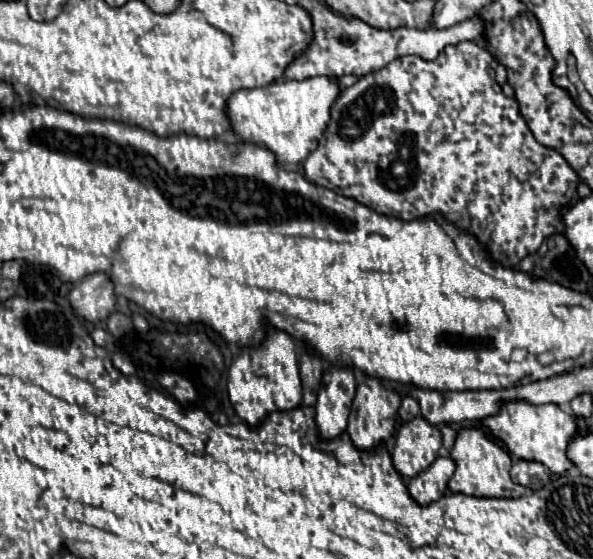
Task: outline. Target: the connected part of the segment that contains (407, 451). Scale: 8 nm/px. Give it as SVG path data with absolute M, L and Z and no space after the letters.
M421 416L403 424L395 436L395 448L391 452L395 470L405 478L415 478L427 470L441 450L441 432Z

